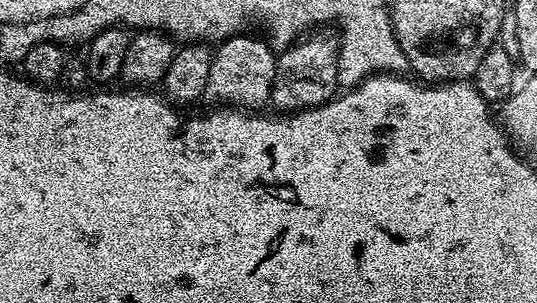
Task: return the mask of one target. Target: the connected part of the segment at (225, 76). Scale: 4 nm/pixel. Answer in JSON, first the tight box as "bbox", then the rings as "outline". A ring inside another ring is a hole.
{"bbox":[203,33,277,109],"outline":[[[252,33],[229,35],[212,51],[212,64],[210,65],[210,77],[206,81],[206,89],[203,98],[213,99],[216,105],[231,105],[241,109],[260,109],[269,102],[272,86],[275,83],[275,69],[277,52],[270,46],[267,38],[255,39]]]}

